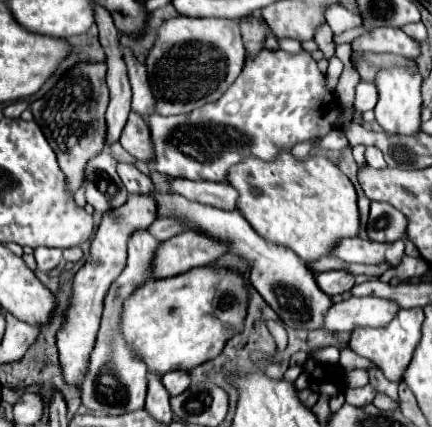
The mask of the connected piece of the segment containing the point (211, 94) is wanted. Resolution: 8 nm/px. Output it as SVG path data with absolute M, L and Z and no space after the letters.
M178 15L160 25L156 41L148 51L146 69L152 95L156 99L154 113L180 115L218 101L222 93L236 81L246 63L246 47L236 21L208 17L190 19Z

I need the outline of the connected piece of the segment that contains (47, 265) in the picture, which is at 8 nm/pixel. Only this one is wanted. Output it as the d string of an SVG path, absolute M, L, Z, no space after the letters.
M38 247L38 249L34 249L34 257L36 257L36 263L38 263L38 271L48 273L48 271L56 269L58 263L62 261L62 249Z

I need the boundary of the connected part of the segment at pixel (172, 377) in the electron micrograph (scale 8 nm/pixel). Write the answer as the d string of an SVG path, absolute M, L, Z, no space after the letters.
M172 371L172 373L162 375L162 383L164 383L166 391L174 397L174 395L180 395L190 385L190 377L184 371Z

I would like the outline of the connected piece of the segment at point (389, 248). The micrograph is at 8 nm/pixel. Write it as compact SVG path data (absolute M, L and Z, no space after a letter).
M360 237L342 239L330 249L330 255L336 259L342 259L346 263L382 263L388 261L392 265L398 265L404 257L404 243L374 243L364 241Z

